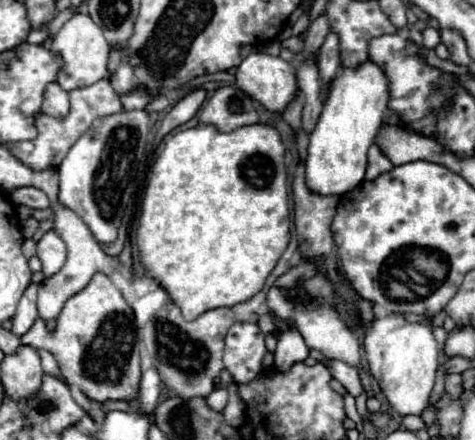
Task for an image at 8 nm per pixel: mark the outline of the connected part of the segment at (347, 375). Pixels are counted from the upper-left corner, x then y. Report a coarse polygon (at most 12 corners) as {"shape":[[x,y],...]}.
{"shape":[[321,352],[311,356],[327,364],[333,378],[347,388],[351,396],[365,394],[357,368],[329,360]]}

